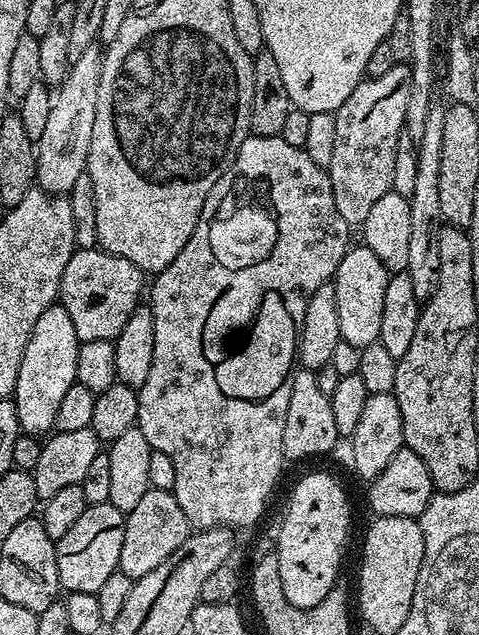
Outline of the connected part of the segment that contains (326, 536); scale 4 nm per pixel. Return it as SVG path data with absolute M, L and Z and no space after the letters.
M304 475L296 483L284 520L280 523L280 536L276 539L274 554L278 557L278 573L282 573L282 593L295 607L318 605L333 587L340 575L340 546L348 539L352 511L348 508L348 495L336 479L328 475Z

